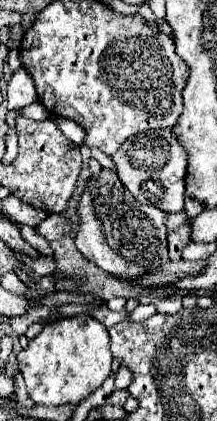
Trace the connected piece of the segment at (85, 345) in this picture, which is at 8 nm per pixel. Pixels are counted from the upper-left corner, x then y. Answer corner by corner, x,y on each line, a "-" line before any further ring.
90,315
62,317
48,323
30,341
30,345
18,353
16,359
26,381
28,395
36,401
36,405
80,403
110,375
110,337
106,327

